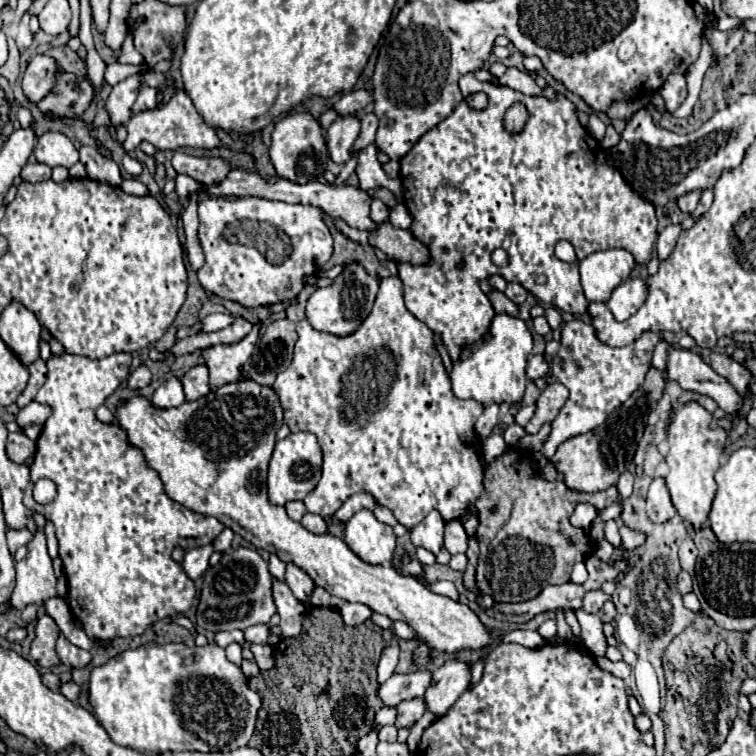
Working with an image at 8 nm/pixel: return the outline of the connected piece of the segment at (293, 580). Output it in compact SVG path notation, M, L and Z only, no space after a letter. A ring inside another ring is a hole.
M292 562L286 564L286 574L284 574L284 578L286 578L288 588L294 592L294 596L296 596L300 602L306 602L308 596L310 596L310 592L312 592L312 588L314 588L312 578L310 578L302 568L298 568L298 566L292 564Z

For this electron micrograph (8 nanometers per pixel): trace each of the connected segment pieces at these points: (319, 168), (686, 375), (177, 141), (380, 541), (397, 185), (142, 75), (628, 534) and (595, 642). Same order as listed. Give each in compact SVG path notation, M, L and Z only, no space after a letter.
M296 112L282 118L274 132L272 132L272 146L270 146L270 160L276 168L280 178L286 178L296 184L308 184L314 180L322 180L326 162L328 162L328 148L324 142L324 130L320 128L318 120L314 120L306 112Z
M668 350L668 378L676 380L684 390L710 396L726 412L736 414L742 410L742 398L732 384L728 384L724 376L712 372L712 368L690 350Z
M174 88L172 98L168 102L164 102L164 106L136 114L126 126L128 126L128 138L122 144L126 152L134 152L138 148L140 140L148 140L158 150L174 150L174 152L182 150L182 148L200 148L200 150L220 148L218 134L204 124L202 116L196 112L192 100L180 88Z
M360 510L346 522L348 548L368 564L392 564L396 536L392 526L382 524L370 510Z
M370 144L358 154L358 166L356 174L360 178L360 188L370 190L370 188L384 187L390 190L398 202L404 201L402 180L400 178L389 178L380 162L376 160L376 146Z
M136 72L132 76L128 76L126 80L118 82L112 88L108 102L106 102L106 110L110 112L110 118L116 126L126 124L130 120L132 104L138 98L140 84L142 84L140 80L148 80L148 86L152 86L152 88L158 88L160 84L172 84L166 80L164 74L158 74L158 72Z
M620 526L620 536L622 536L622 542L620 542L622 550L634 550L634 548L644 544L644 534L634 532L634 530L626 528L626 526Z
M584 610L576 612L576 618L580 622L580 638L584 642L584 646L588 648L590 654L594 654L596 658L598 656L604 656L606 652L606 636L602 634L602 620L596 616L596 614L586 614Z

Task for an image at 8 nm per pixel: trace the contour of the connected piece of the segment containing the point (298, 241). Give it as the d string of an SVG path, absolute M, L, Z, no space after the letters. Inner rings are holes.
M206 198L198 204L200 230L198 238L204 248L206 264L198 270L198 280L202 288L226 300L234 300L246 308L270 306L276 302L292 300L304 288L302 276L314 274L312 262L318 260L326 264L332 256L332 234L326 224L322 224L322 212L314 206L272 202L266 198ZM238 220L268 222L270 226L284 232L290 240L290 252L286 260L268 260L266 254L258 252L254 246L240 242L230 242L226 238L226 228Z

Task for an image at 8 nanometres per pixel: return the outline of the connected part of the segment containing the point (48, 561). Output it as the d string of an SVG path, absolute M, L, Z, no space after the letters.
M46 522L36 524L38 532L28 544L28 554L20 562L16 562L16 588L8 600L8 606L16 610L26 608L28 604L42 606L44 600L58 596L52 558L46 552L46 538L44 538Z

